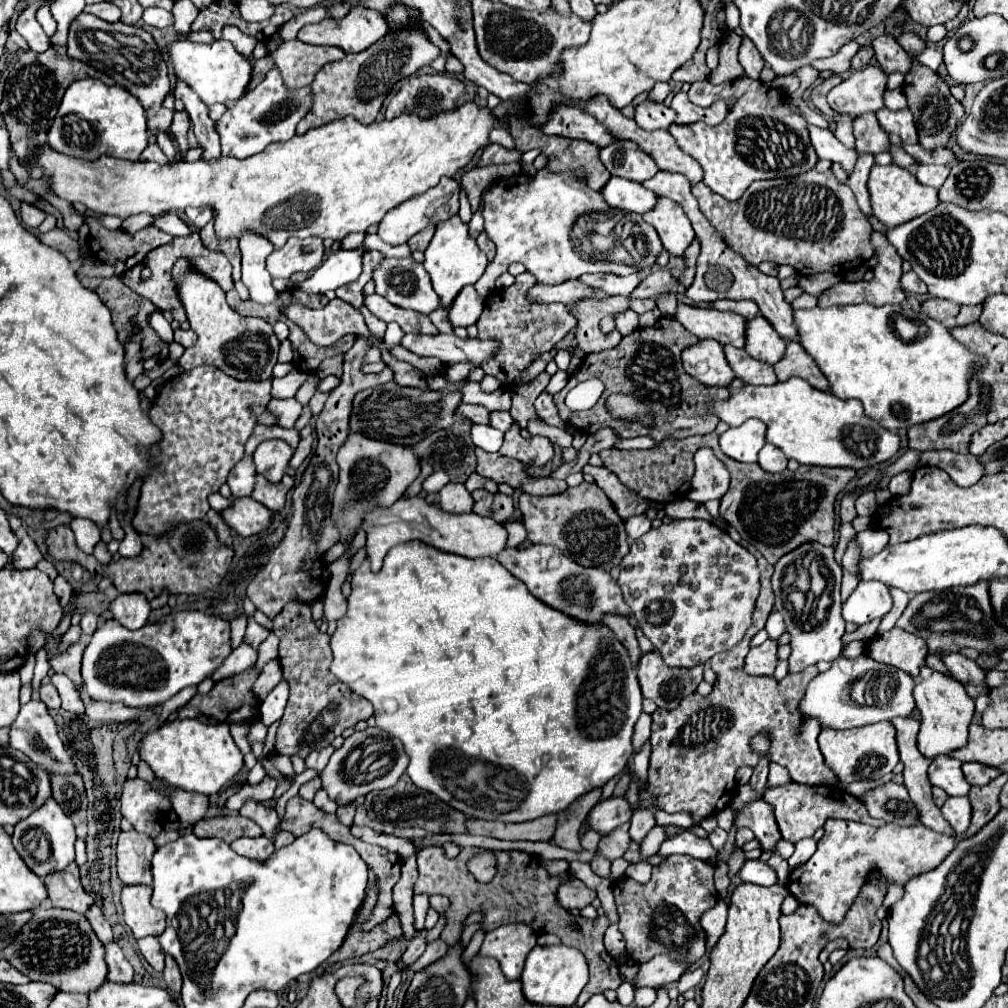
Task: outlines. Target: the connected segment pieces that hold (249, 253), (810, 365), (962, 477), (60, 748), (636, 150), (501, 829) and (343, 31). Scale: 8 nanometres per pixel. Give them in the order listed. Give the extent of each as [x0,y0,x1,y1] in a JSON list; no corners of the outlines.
[[239,232,279,304],[773,340,829,390],[919,450,983,486],[9,698,77,776],[601,140,659,182],[467,814,555,840],[297,6,387,54]]

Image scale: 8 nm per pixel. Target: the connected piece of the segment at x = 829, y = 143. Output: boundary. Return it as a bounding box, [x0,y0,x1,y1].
[807,124,857,172]

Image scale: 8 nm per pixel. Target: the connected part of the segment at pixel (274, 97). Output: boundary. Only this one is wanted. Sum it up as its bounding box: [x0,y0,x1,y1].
[217,68,311,158]

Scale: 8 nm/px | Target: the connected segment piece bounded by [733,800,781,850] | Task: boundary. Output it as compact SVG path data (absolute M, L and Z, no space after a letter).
M753 800L751 804L745 804L743 810L735 812L733 824L737 828L745 826L753 830L755 838L761 842L761 850L771 850L781 838L779 826L775 824L775 812L765 800Z

